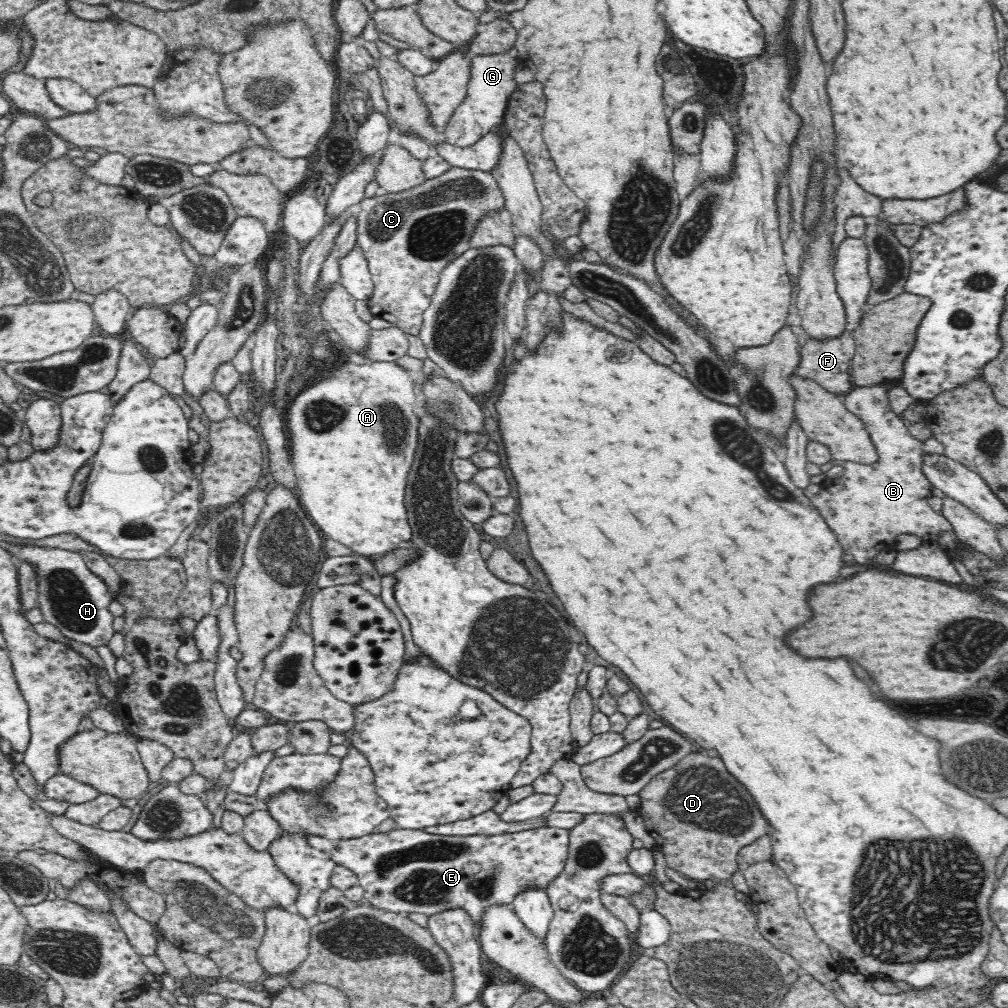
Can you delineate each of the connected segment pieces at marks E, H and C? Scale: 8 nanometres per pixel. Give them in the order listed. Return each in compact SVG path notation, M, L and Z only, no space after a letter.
M540 827L530 831L511 832L500 836L436 836L422 829L397 829L371 834L356 839L346 839L332 845L318 835L305 835L313 849L328 853L337 865L356 873L358 884L364 889L369 904L390 912L407 914L436 914L448 908L463 908L478 925L480 914L490 904L511 904L514 896L530 886L546 888L552 878L564 870L568 858L569 833L564 828Z
M4 545L10 555L20 561L31 561L38 566L38 601L44 621L56 626L69 639L82 644L97 646L110 645L114 615L108 611L108 605L116 599L108 592L104 582L97 578L84 562L80 553L59 548L27 547Z
M450 167L444 174L428 178L402 192L388 192L374 197L365 197L352 214L356 214L357 244L361 246L373 278L374 288L366 301L370 311L382 320L396 324L407 335L418 335L423 323L424 311L430 306L442 270L457 256L471 246L473 229L489 212L505 206L500 187L490 171L468 170Z

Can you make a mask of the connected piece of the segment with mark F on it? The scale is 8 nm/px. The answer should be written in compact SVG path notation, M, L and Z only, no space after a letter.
M844 328L844 332L836 338L810 338L800 347L802 360L797 366L797 376L801 379L810 379L830 392L846 396L853 388L854 384L850 377L850 364L855 356L855 340L853 333Z

